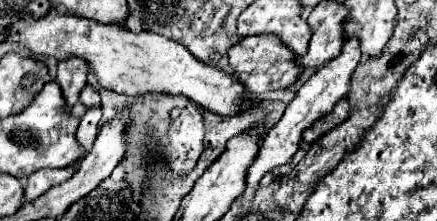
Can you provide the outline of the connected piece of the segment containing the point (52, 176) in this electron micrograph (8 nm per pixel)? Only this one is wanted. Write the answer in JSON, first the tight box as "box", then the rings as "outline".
{"box":[25,168,73,202],"outline":[[[59,168],[59,170],[37,170],[33,174],[27,176],[27,186],[25,186],[25,202],[33,202],[35,198],[39,198],[43,192],[47,192],[51,186],[57,186],[65,180],[69,180],[69,176],[73,176],[73,168]]]}

